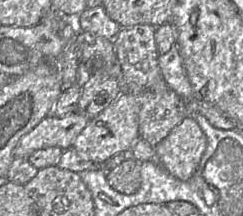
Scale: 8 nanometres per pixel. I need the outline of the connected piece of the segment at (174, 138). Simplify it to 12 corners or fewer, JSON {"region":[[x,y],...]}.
{"region":[[192,117],[156,147],[157,162],[181,181],[195,173],[207,138]]}

